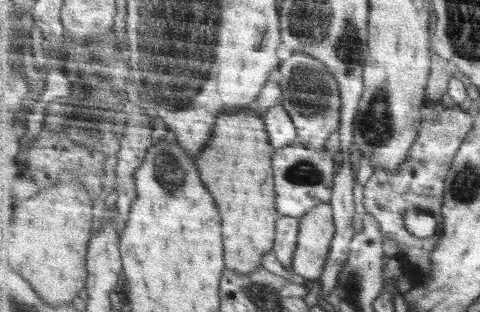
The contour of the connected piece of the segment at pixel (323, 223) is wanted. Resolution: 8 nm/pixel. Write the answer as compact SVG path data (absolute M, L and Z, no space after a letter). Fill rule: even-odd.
M320 204L308 212L301 220L294 271L307 279L321 278L325 274L336 236L337 221L332 204Z

